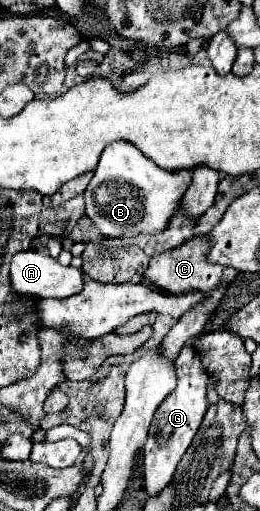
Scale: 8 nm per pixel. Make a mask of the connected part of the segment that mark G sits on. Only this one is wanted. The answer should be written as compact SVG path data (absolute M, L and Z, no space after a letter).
M183 347L177 361L175 361L175 373L177 373L177 387L171 395L165 397L165 401L157 407L151 429L149 429L149 439L143 447L143 471L145 471L145 489L147 495L157 495L167 483L171 481L177 463L181 461L183 453L191 445L203 415L207 413L207 381L209 373L203 367L199 353L193 347Z

